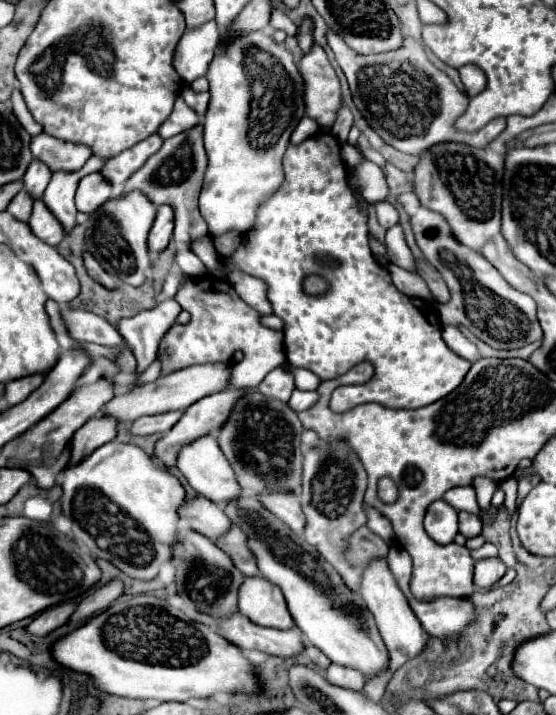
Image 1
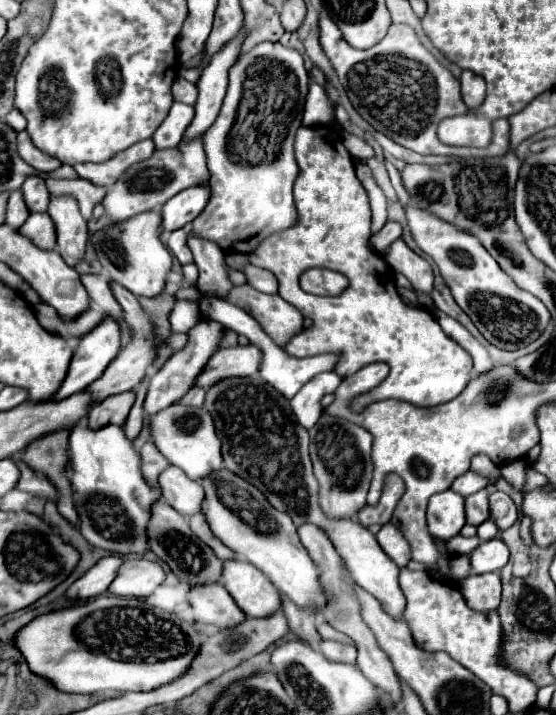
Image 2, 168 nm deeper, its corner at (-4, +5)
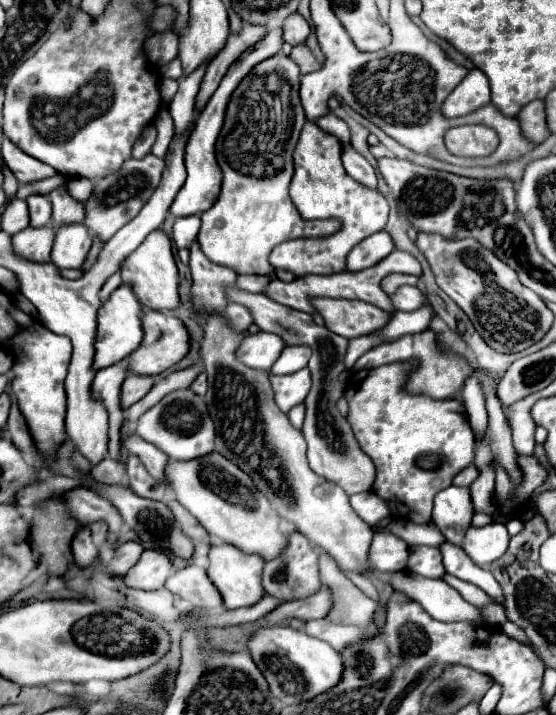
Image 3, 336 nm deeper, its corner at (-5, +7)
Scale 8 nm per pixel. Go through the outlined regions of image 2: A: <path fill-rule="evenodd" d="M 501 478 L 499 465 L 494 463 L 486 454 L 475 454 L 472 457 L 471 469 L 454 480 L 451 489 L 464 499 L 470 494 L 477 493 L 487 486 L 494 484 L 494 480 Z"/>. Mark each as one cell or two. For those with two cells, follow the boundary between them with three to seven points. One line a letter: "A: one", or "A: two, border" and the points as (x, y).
A: two, border (471, 470), (481, 472), (486, 476), (490, 475), (494, 479)

